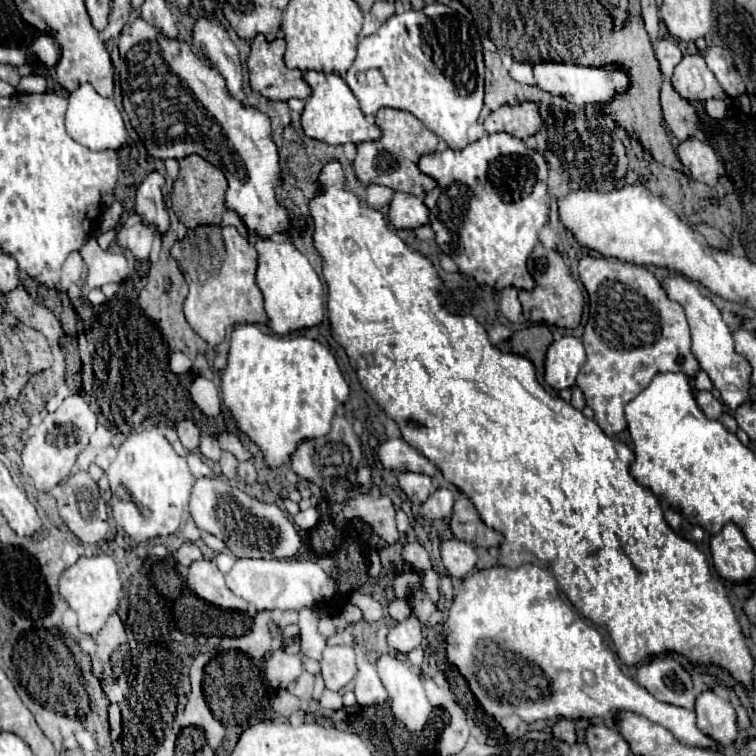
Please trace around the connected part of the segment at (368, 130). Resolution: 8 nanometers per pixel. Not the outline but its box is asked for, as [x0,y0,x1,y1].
[302,70,382,144]

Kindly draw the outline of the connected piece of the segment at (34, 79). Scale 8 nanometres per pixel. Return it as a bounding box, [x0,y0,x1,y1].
[18,76,46,94]

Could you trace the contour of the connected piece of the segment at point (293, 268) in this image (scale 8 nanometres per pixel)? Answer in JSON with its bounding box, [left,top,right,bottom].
[248,234,322,334]

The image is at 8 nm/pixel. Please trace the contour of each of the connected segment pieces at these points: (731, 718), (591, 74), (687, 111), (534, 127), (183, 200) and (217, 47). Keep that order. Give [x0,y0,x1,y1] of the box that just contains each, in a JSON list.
[[696,690,738,746],[532,62,630,104],[660,80,698,140],[484,102,542,140],[172,154,228,228],[194,18,242,96]]

